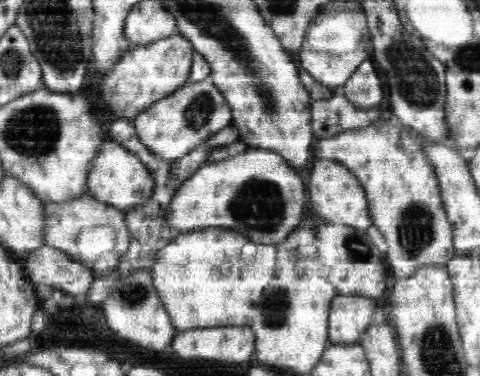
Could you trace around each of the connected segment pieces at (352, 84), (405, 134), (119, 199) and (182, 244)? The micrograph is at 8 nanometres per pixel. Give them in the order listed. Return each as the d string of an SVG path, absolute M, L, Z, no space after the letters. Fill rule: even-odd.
M364 60L339 90L356 107L377 106L383 100L384 82L372 60Z
M388 118L338 132L338 136L316 141L312 146L315 159L329 157L344 163L364 185L370 215L377 225L377 235L388 244L386 260L397 280L410 277L419 265L447 264L457 255L452 224L440 198L436 173L424 154L423 140L409 125Z
M110 140L101 144L98 156L92 160L87 194L96 200L113 205L114 208L130 210L146 204L152 198L154 186L156 186L156 177L153 176L152 169L148 169L144 161L126 145Z
M209 227L202 229L192 229L191 231L183 231L178 236L175 237L174 240L168 242L160 252L158 252L158 256L156 257L155 263L150 267L151 269L151 277L153 280L154 288L158 293L158 296L161 297L162 305L165 306L166 312L170 314L170 319L172 319L174 324L174 329L177 331L180 330L191 330L196 328L213 328L216 324L234 324L234 325L246 325L249 324L250 320L256 314L256 307L259 304L260 297L262 296L262 292L266 289L266 286L270 284L274 272L276 270L276 247L275 245L270 244L258 244L256 242L256 248L248 248L248 252L250 250L254 250L252 252L252 260L246 262L246 258L242 258L242 250L244 250L244 246L248 244L252 240L249 237L242 236L242 233L234 232L232 229L228 229L225 227Z

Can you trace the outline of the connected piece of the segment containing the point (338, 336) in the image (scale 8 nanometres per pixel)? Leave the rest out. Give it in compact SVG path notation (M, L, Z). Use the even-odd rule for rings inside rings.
M338 295L330 304L329 343L352 345L366 333L376 300L366 296Z

